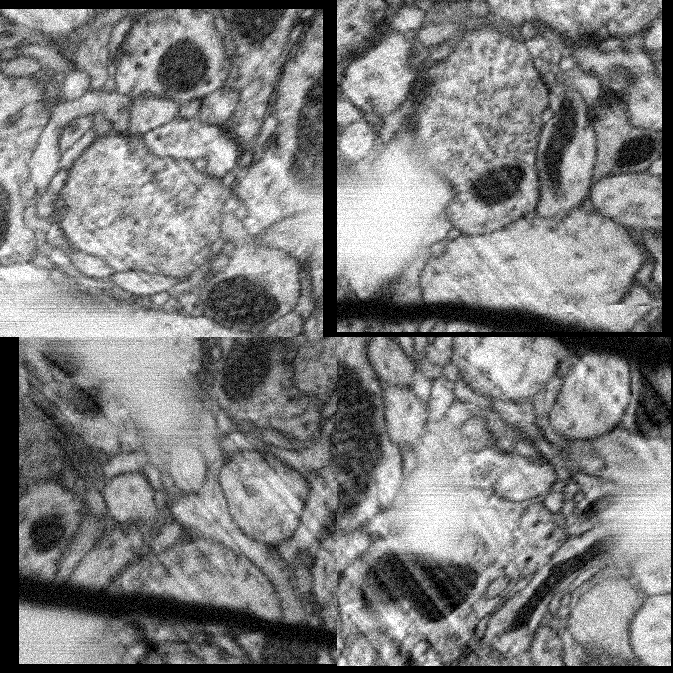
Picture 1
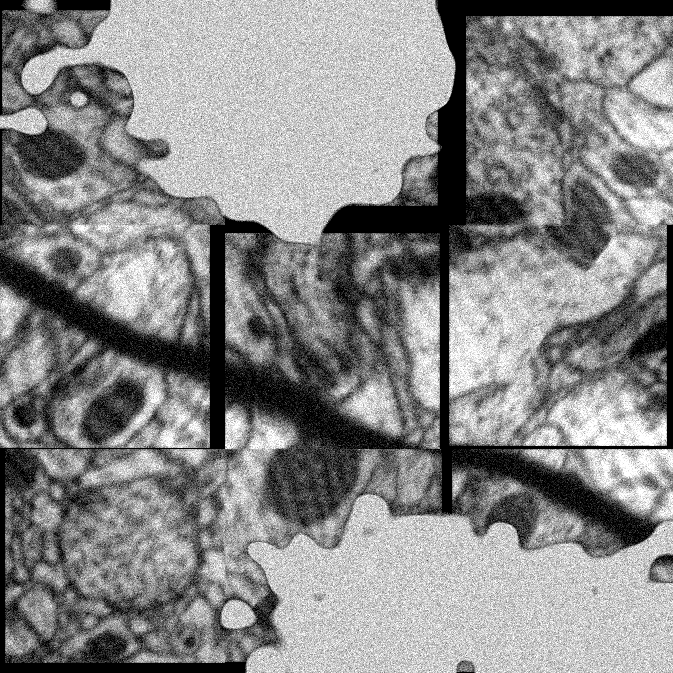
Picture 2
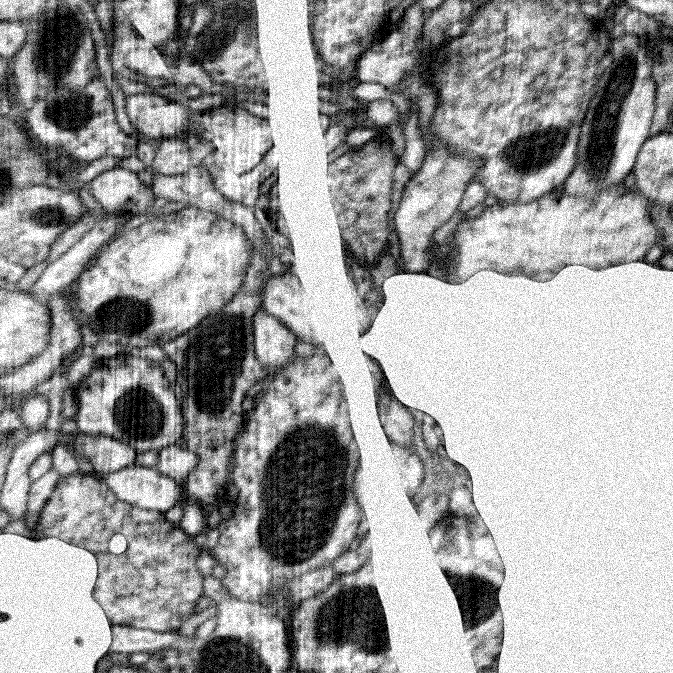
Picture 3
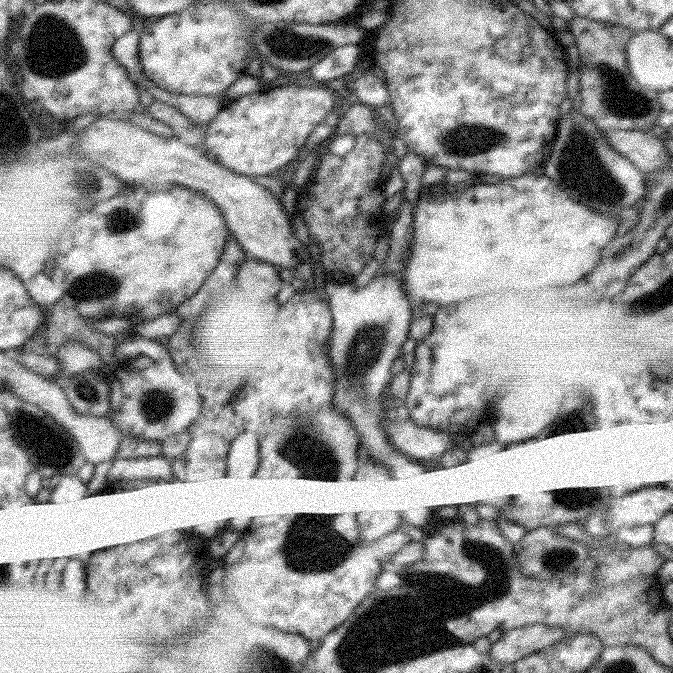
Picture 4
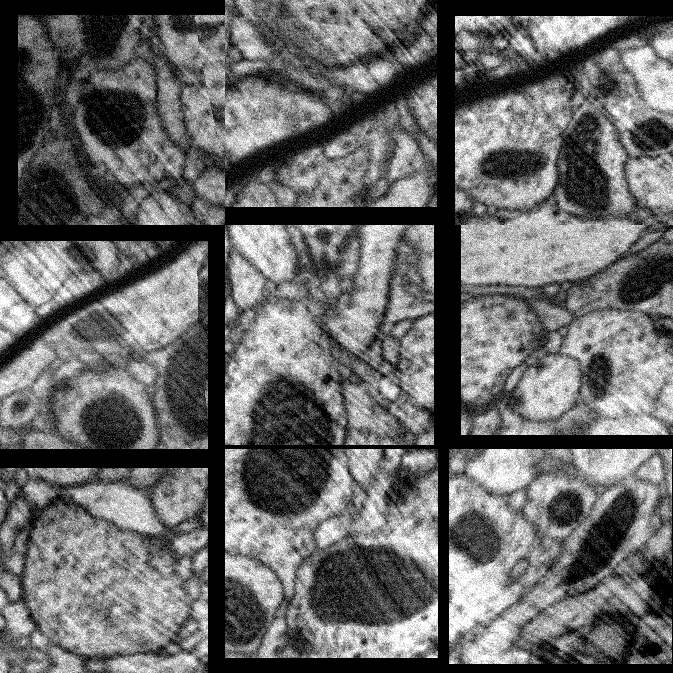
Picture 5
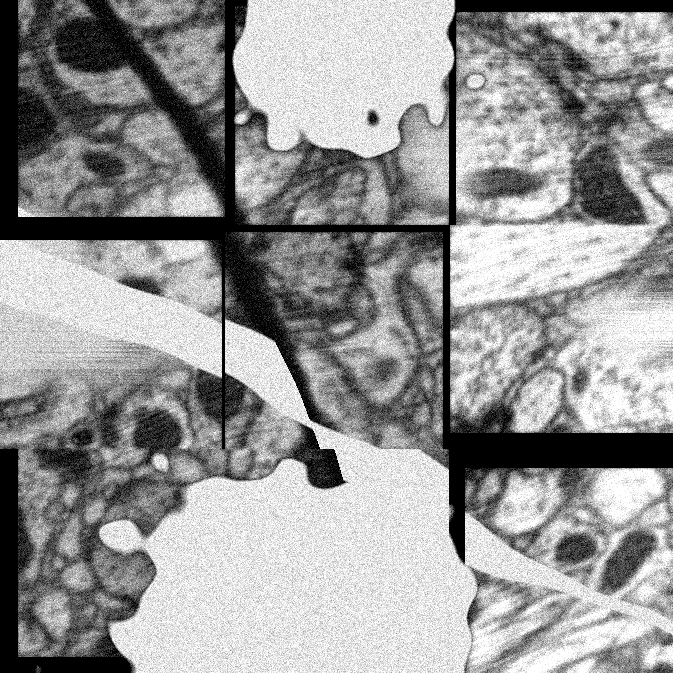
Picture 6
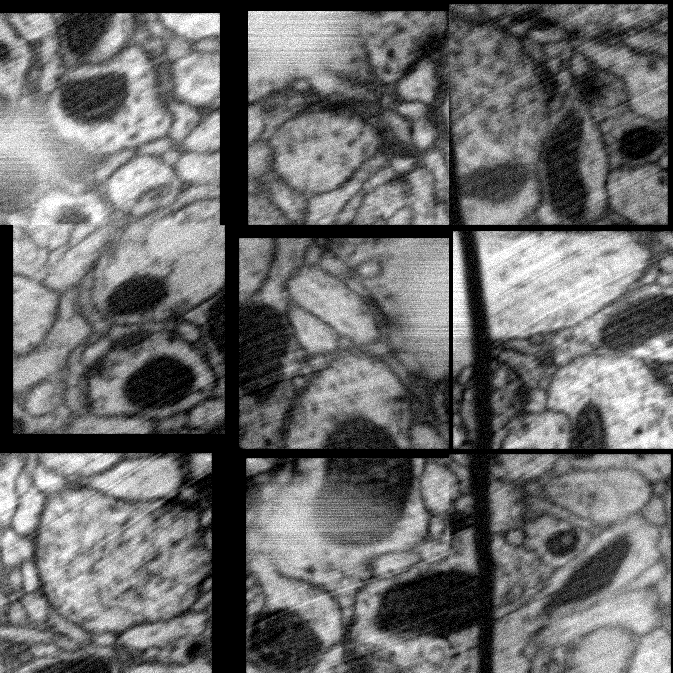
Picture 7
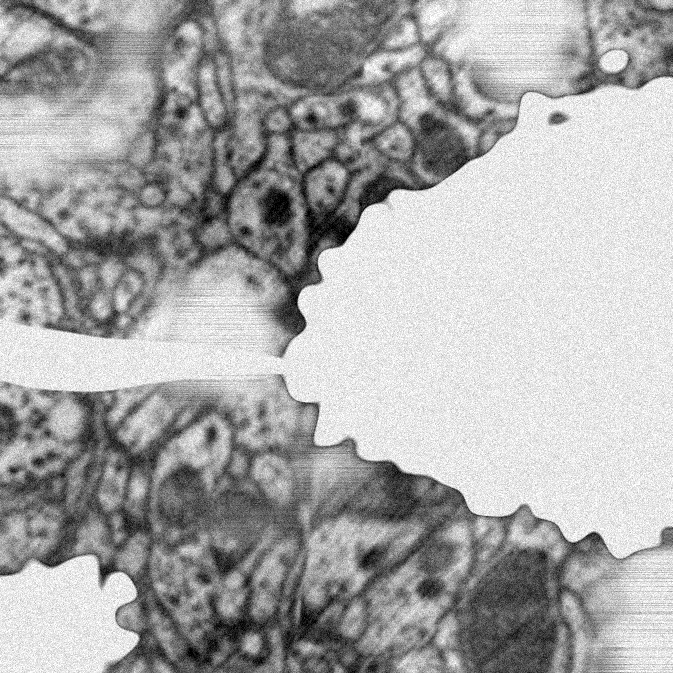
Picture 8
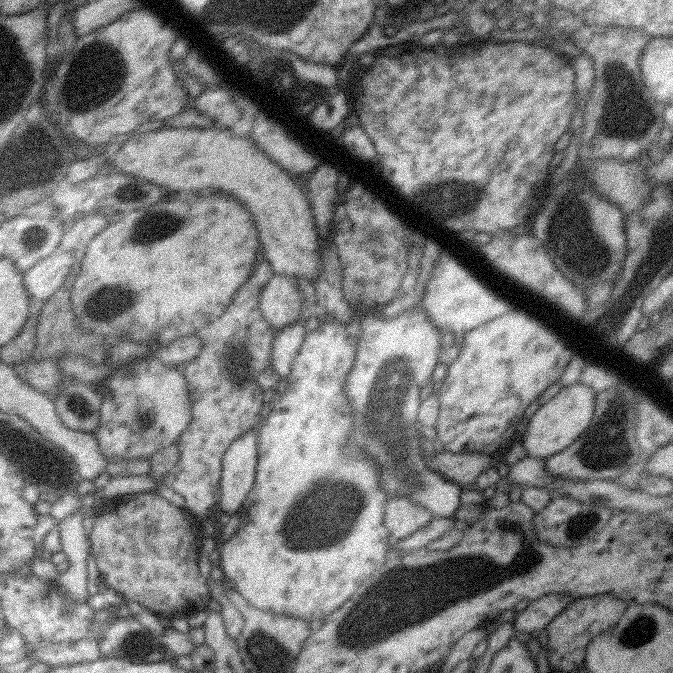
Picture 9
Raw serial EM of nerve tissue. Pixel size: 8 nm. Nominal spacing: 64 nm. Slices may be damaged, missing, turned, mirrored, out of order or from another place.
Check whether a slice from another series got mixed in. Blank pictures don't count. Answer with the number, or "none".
8

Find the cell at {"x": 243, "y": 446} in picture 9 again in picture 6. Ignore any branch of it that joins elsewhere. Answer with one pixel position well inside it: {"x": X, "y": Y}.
{"x": 242, "y": 459}

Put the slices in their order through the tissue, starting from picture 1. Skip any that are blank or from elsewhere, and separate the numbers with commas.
1, 3, 7, 5, 6, 2, 4, 9

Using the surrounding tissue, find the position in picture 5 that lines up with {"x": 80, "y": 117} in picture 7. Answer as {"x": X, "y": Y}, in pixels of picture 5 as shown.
{"x": 108, "y": 135}

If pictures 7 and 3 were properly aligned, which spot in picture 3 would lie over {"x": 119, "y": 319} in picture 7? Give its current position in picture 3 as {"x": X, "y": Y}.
{"x": 104, "y": 338}

